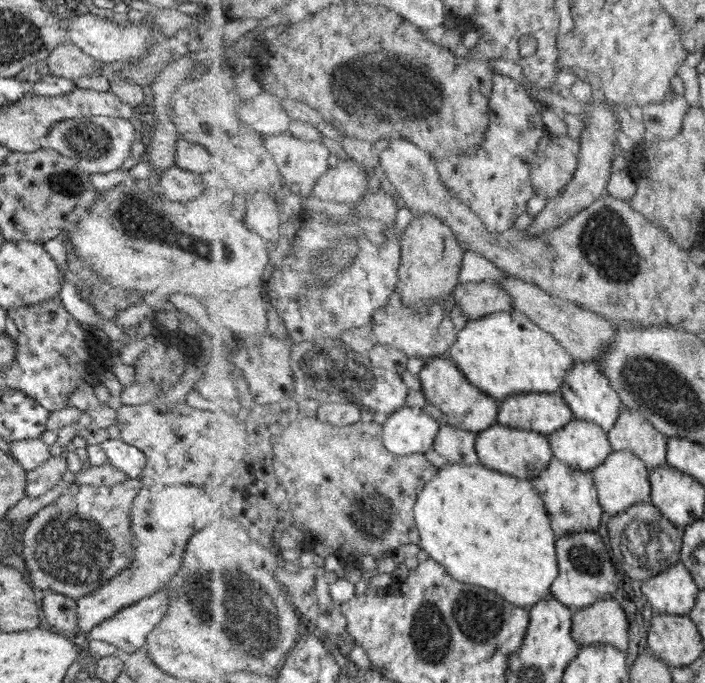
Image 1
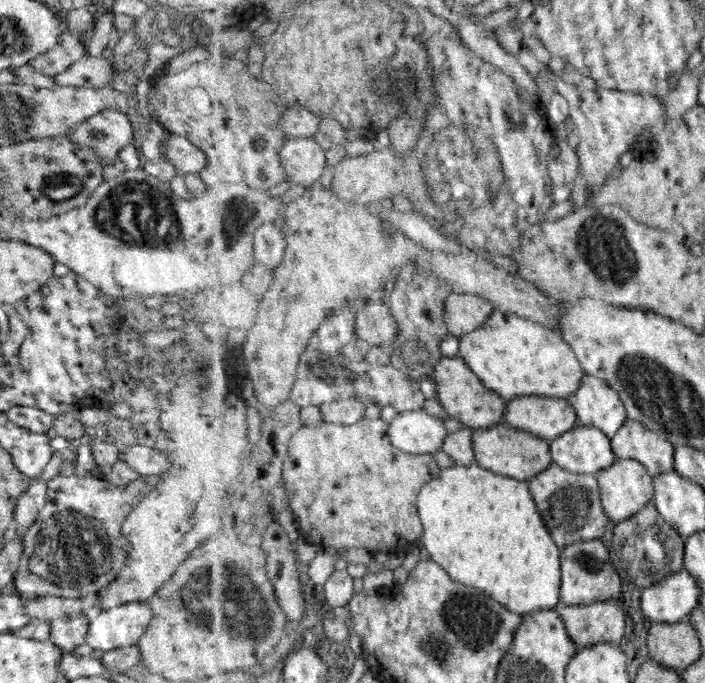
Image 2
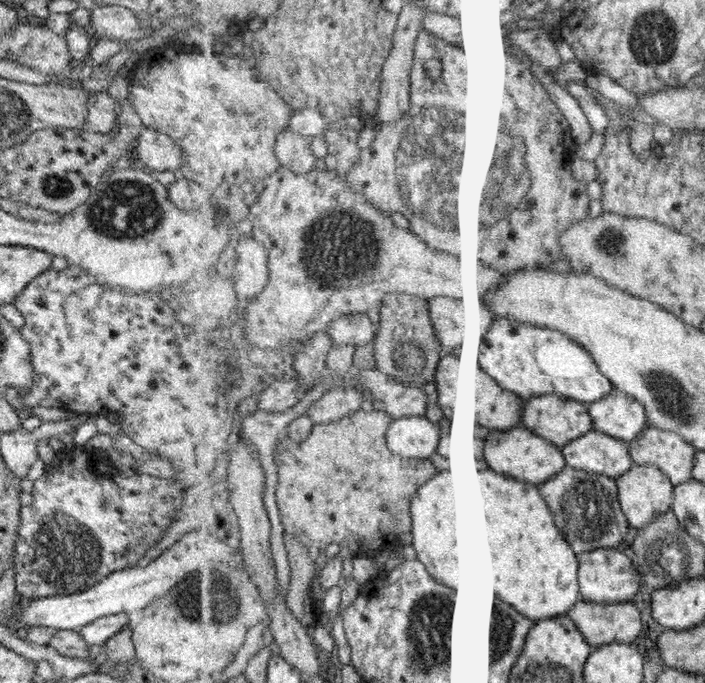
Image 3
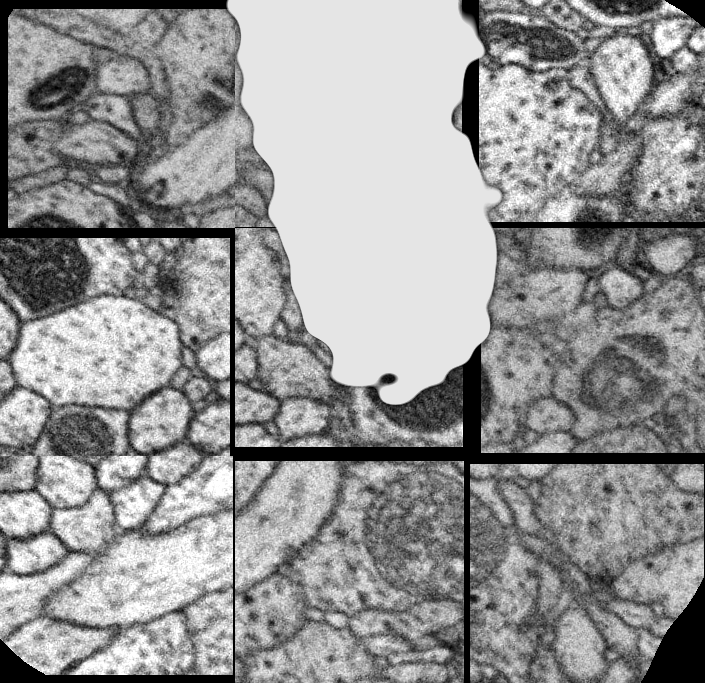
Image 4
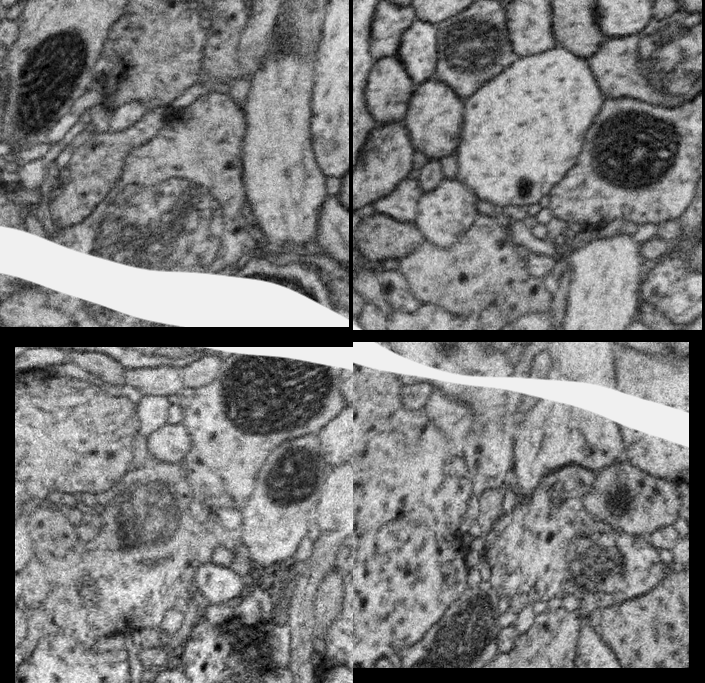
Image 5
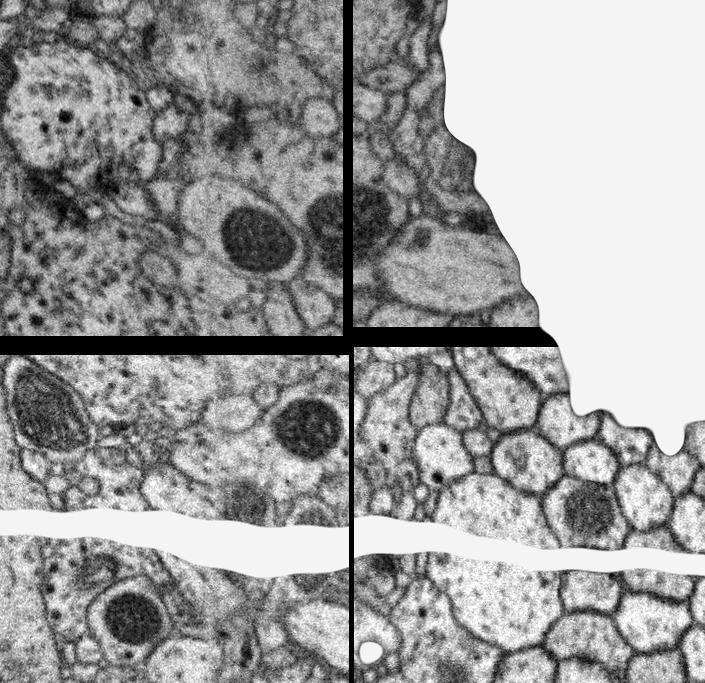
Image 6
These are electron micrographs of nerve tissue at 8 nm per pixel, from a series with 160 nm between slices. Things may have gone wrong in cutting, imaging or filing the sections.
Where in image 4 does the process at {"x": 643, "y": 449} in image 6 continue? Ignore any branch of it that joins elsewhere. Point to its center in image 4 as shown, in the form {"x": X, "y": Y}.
{"x": 131, "y": 508}

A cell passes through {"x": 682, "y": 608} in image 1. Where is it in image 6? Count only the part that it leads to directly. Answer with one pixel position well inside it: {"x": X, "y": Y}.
{"x": 649, "y": 623}

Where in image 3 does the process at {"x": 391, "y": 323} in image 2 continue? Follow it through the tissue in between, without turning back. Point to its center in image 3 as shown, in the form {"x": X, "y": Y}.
{"x": 358, "y": 330}

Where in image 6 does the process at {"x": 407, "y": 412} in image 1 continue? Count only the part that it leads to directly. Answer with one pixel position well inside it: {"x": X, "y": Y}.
{"x": 441, "y": 456}

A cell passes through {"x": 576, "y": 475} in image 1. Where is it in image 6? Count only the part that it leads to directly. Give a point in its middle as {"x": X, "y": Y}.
{"x": 587, "y": 516}

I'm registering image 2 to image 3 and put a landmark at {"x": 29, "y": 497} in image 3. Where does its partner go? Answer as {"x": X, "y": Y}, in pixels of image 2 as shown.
{"x": 40, "y": 497}

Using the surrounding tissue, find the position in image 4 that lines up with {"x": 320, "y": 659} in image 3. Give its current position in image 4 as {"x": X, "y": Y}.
{"x": 104, "y": 161}

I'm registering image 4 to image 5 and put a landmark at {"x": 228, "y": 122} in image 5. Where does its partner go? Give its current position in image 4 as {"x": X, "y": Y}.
{"x": 296, "y": 564}

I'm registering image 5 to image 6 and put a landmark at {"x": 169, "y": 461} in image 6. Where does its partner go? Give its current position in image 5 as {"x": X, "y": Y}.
{"x": 496, "y": 488}

